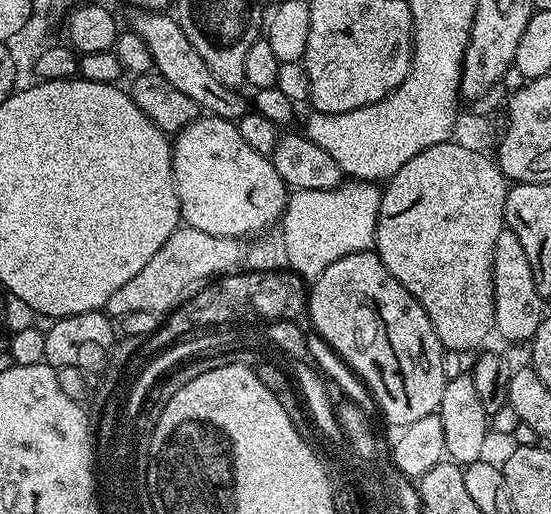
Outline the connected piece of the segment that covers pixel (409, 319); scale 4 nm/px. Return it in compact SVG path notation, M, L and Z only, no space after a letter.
M368 251L365 253L345 255L345 259L337 259L337 263L325 267L323 274L321 274L320 277L314 278L313 284L309 289L309 318L310 317L312 323L315 324L312 325L314 332L318 333L328 342L339 357L346 362L350 372L358 376L363 384L369 388L377 409L379 404L380 411L383 412L396 427L402 427L409 423L417 423L417 419L425 419L425 415L429 415L438 410L443 389L448 383L445 377L445 371L443 370L443 356L445 350L437 339L437 331L433 331L433 323L429 319L429 315L423 310L422 303L420 303L398 279L393 275L389 275L389 271L385 267L383 260L379 258L378 253Z

